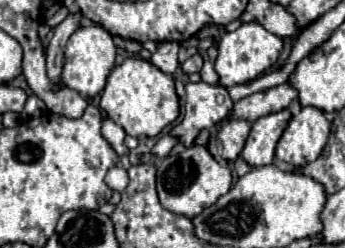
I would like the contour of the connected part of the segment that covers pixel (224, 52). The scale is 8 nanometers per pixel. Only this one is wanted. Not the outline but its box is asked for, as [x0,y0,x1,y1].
[216,22,284,86]

